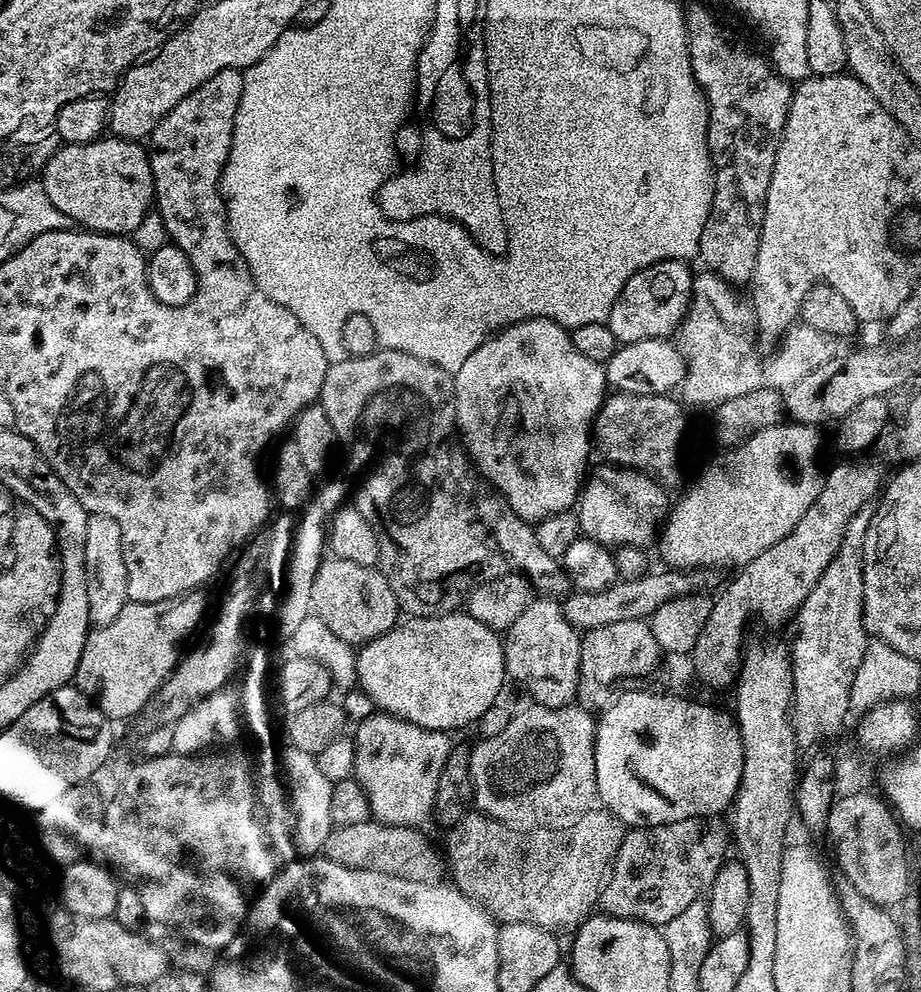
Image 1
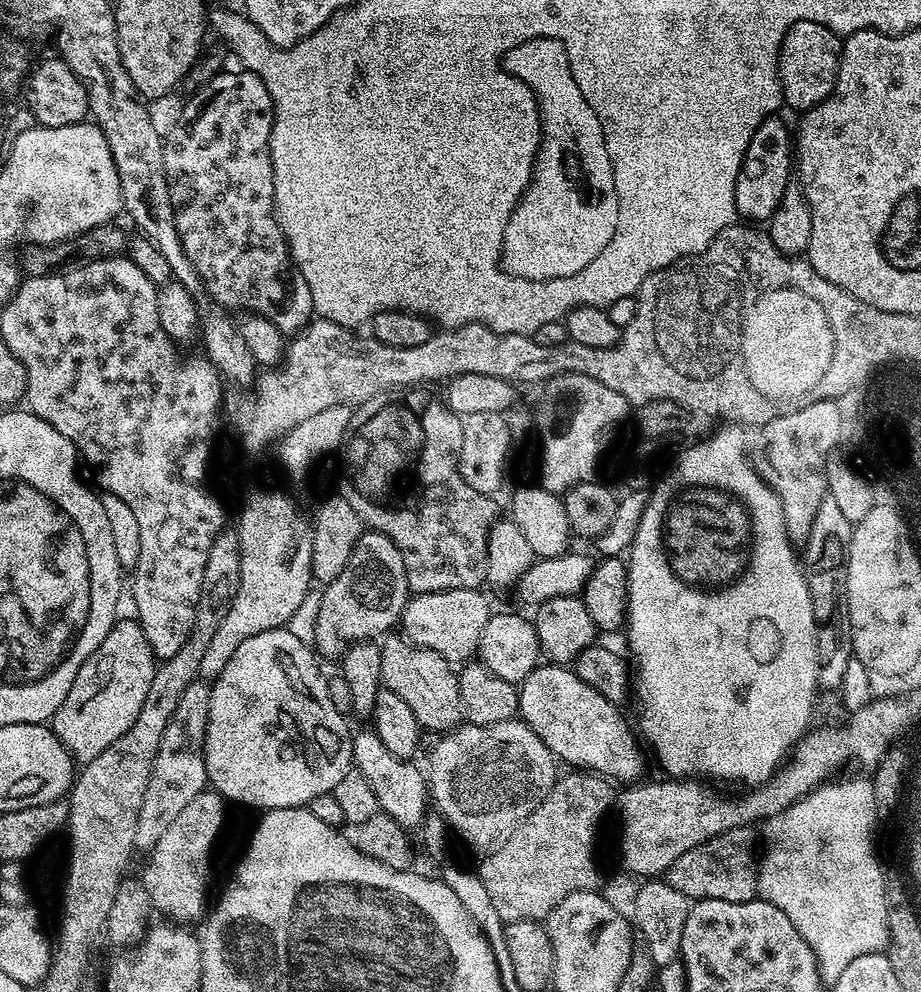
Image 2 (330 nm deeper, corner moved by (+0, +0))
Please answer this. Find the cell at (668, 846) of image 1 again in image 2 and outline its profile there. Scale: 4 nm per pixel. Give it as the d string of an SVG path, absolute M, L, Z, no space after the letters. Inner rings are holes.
M752 826L731 828L694 846L694 850L686 850L686 854L682 854L682 858L678 858L678 862L668 868L666 879L670 886L674 886L674 890L682 890L682 894L686 894L692 902L750 902L757 899L760 890L757 829Z

